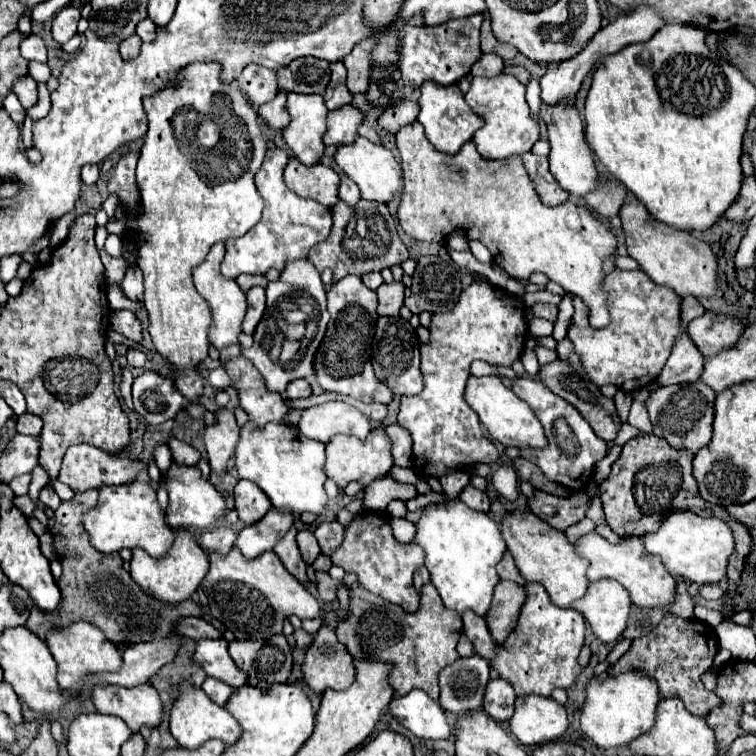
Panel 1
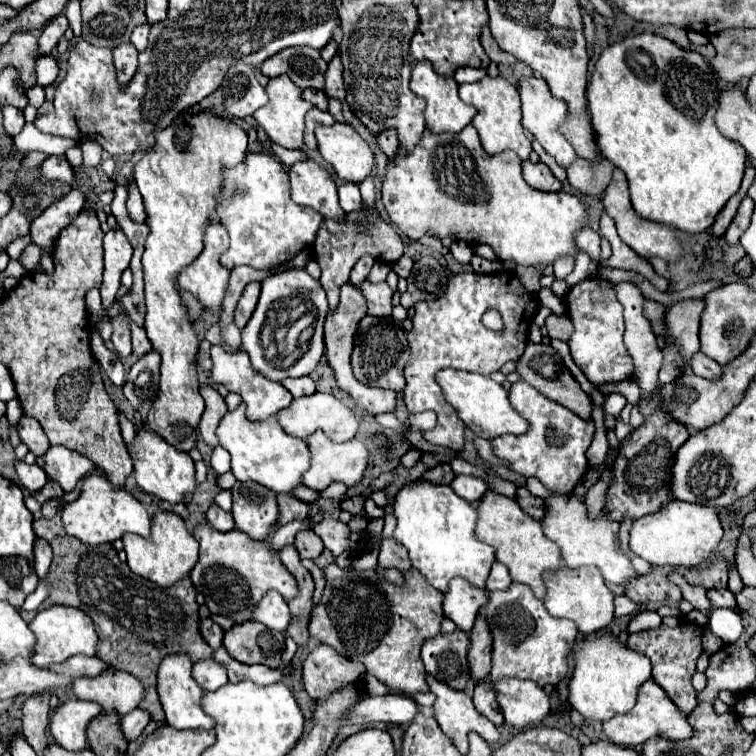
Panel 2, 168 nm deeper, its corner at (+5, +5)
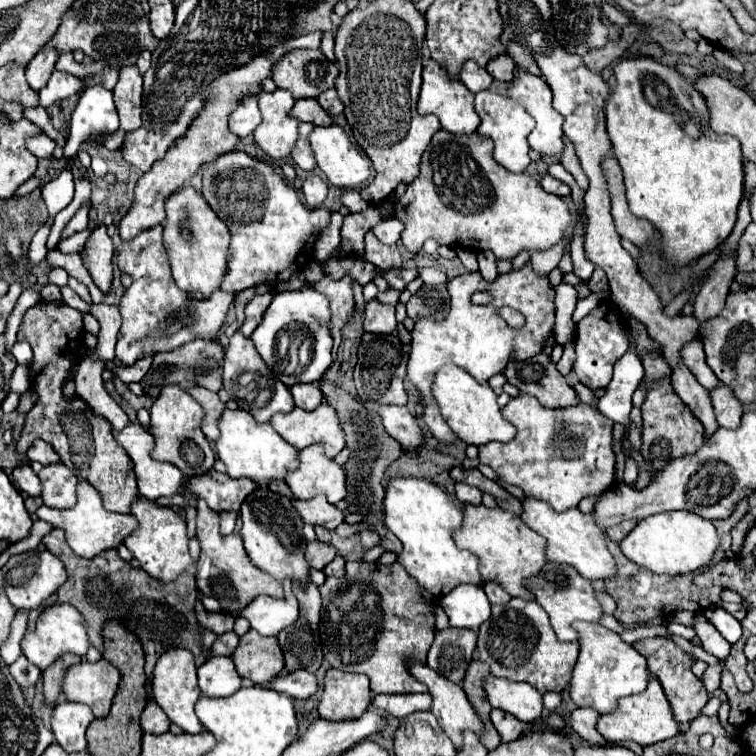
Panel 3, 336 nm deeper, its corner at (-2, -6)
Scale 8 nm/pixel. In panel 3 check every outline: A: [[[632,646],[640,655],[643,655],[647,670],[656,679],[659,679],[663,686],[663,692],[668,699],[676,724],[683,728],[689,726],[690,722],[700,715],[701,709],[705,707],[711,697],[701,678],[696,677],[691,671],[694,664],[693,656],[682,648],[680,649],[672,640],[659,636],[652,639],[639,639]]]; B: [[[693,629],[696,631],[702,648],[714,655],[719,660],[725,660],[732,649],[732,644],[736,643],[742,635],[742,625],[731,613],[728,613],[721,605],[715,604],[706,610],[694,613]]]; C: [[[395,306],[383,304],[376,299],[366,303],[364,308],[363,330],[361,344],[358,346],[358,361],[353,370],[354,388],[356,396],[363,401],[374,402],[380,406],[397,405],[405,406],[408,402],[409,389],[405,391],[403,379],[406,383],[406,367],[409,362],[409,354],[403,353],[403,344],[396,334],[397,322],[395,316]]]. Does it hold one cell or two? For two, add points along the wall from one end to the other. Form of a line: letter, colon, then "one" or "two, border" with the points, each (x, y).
A: one
B: two, border (701, 611), (705, 618), (731, 644)
C: two, border (365, 332), (375, 334), (394, 333)

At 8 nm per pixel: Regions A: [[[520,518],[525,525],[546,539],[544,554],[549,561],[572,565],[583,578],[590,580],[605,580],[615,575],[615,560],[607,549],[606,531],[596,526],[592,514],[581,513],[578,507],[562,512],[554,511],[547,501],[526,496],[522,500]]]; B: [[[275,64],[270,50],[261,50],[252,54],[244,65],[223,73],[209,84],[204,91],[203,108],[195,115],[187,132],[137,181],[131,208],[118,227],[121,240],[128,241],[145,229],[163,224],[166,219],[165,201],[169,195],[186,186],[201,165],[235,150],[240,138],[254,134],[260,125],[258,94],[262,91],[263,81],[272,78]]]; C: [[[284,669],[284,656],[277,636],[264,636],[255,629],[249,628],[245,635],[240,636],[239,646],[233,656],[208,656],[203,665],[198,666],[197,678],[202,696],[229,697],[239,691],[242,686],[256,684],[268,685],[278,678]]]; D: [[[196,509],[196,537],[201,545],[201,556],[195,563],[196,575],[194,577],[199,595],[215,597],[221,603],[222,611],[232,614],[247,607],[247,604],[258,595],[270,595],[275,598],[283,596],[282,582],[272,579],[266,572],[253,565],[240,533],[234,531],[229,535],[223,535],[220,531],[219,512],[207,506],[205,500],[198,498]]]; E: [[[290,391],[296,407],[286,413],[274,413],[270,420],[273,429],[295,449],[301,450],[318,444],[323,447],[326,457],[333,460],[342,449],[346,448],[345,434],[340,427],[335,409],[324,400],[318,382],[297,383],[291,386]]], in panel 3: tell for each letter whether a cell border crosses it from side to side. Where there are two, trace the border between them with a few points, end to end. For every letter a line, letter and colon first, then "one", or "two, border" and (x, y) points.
A: one
B: two, border (257, 96), (246, 97), (228, 117), (228, 128), (239, 138)
C: two, border (231, 656), (230, 659), (234, 669), (246, 681)
D: one
E: two, border (324, 400), (312, 410), (304, 410), (299, 406), (296, 407)

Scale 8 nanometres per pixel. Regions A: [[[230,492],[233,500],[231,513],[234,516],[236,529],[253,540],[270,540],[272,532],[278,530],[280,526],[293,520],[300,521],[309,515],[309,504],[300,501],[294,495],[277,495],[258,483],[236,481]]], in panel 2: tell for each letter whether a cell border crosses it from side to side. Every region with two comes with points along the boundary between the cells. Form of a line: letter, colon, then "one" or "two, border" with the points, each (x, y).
A: two, border (277, 495), (276, 507), (278, 513), (276, 521), (270, 528), (272, 531)

